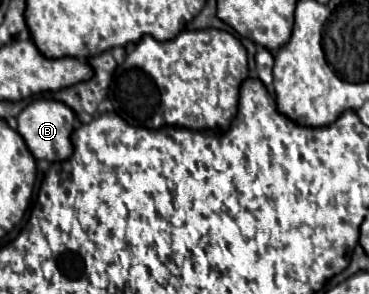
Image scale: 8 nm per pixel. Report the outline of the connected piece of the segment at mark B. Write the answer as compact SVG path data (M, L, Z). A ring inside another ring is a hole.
M41 99L33 101L27 105L19 117L17 117L17 131L25 139L29 151L33 153L35 159L47 159L47 161L63 161L73 153L71 147L71 131L75 123L75 113L61 101L51 101L51 99Z

